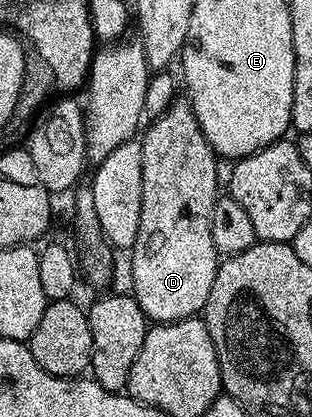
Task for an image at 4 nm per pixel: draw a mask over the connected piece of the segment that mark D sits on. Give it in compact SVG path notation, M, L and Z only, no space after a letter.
M176 100L163 114L154 119L151 127L141 134L143 143L143 191L141 192L141 228L137 228L137 240L129 251L131 257L131 286L137 304L152 323L179 322L182 318L196 317L207 305L209 288L219 271L221 255L213 244L213 232L209 220L213 216L213 204L220 197L217 184L217 157L205 140L197 124L197 116L191 103Z

